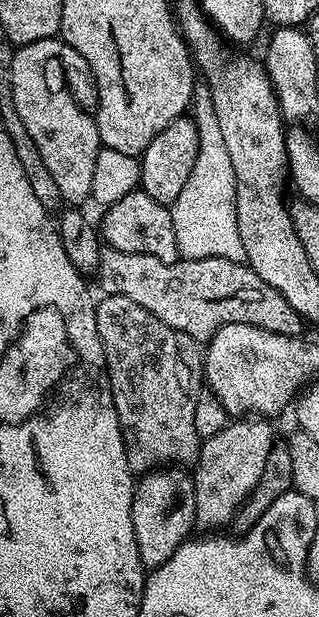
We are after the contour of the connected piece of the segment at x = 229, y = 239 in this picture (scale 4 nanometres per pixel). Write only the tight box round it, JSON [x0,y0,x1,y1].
[170,90,245,263]

